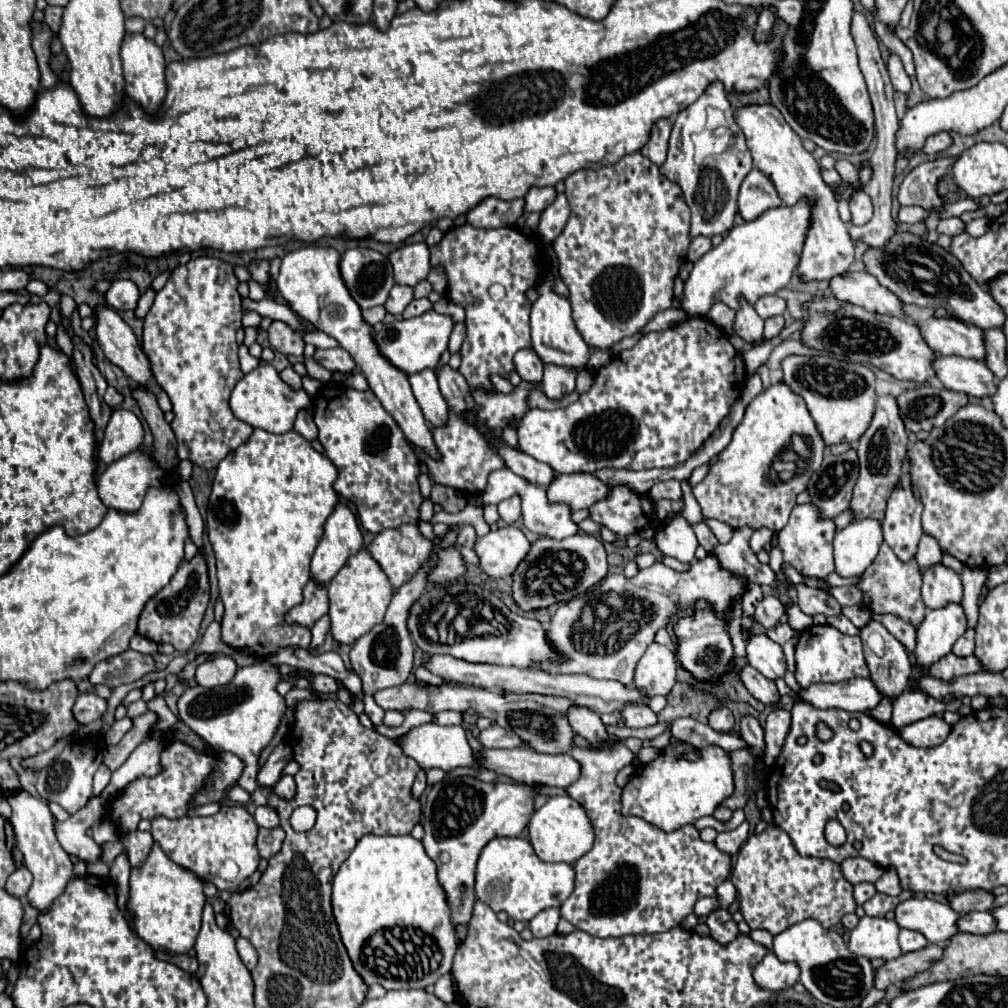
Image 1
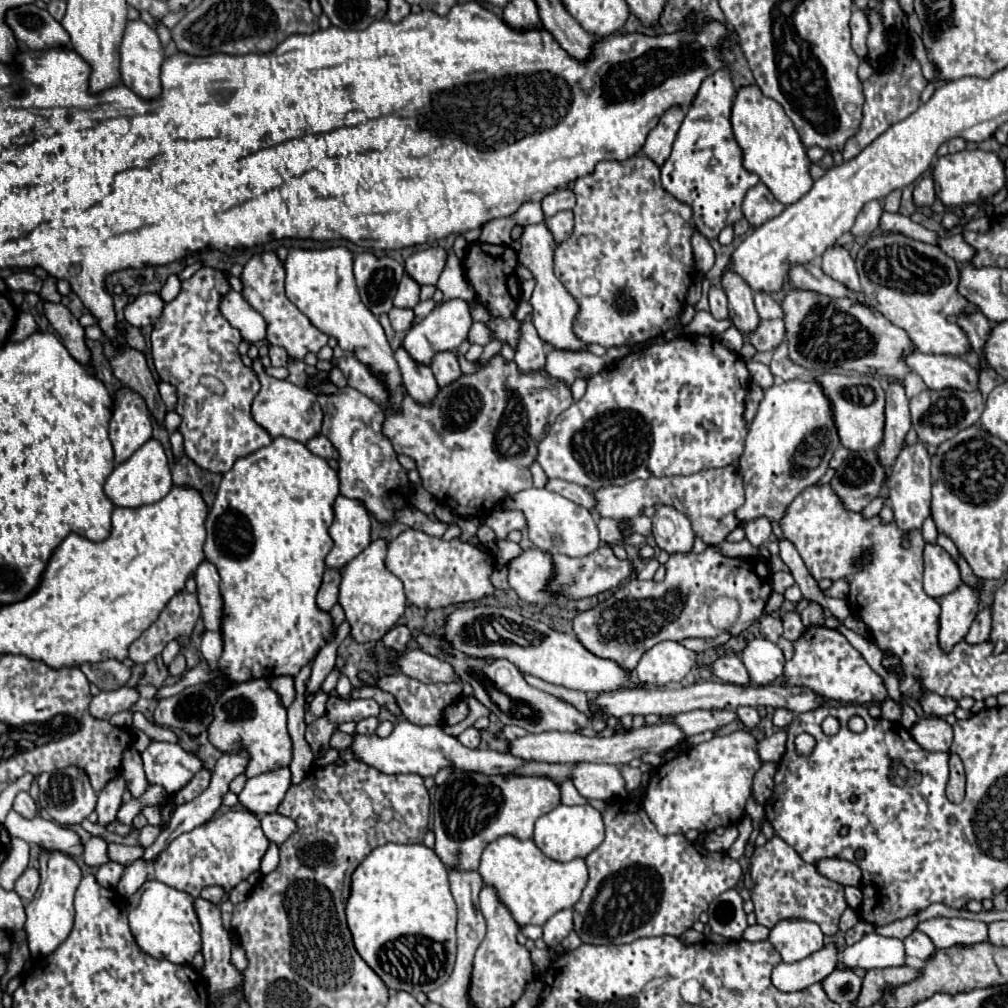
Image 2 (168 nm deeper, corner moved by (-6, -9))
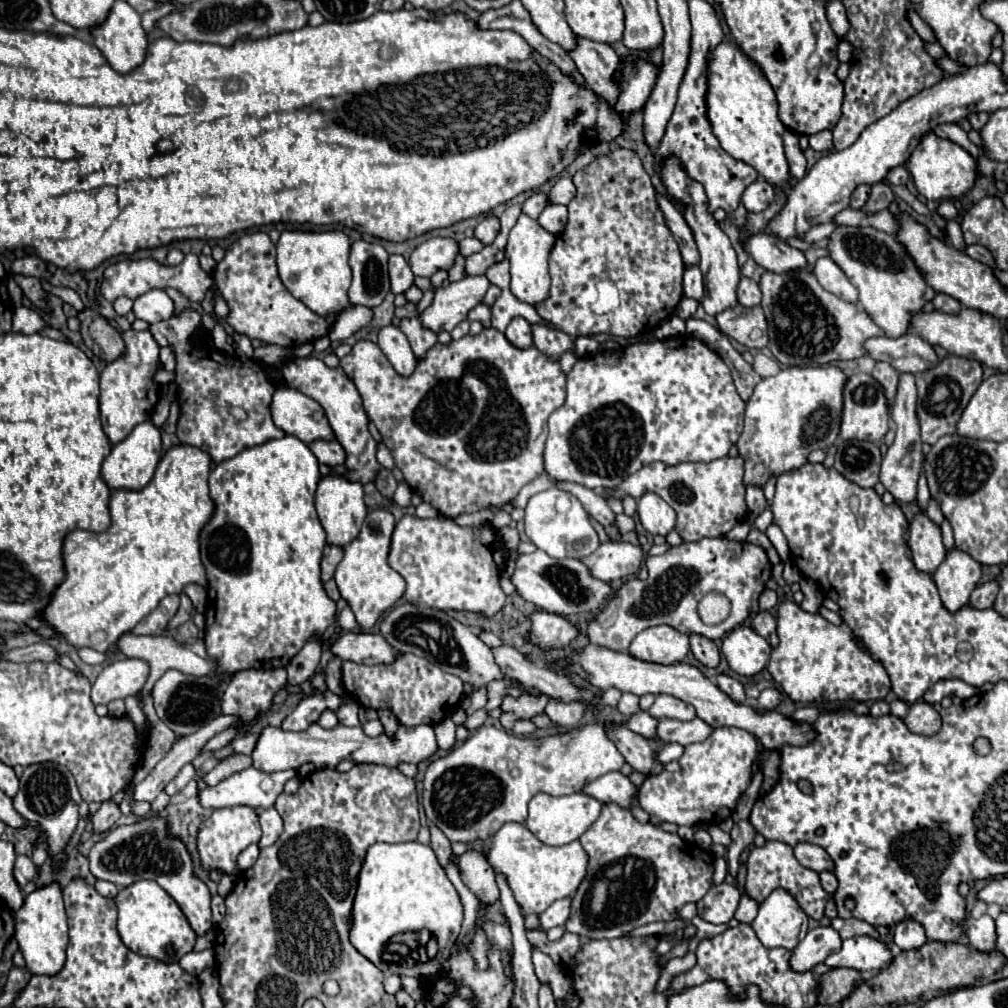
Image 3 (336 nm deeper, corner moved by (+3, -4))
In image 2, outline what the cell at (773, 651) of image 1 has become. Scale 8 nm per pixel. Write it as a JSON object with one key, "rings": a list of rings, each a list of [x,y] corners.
{"rings":[[[755,637],[741,651],[741,661],[749,671],[753,685],[769,685],[783,673],[783,651],[769,639]]]}

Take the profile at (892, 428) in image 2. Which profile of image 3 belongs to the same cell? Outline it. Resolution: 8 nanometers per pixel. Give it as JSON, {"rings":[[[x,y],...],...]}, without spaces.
{"rings":[[[876,362],[876,368],[874,368],[872,376],[882,384],[884,394],[886,394],[886,398],[888,398],[888,406],[892,408],[892,400],[894,400],[894,396],[896,396],[896,388],[898,388],[898,378],[900,378],[900,374],[898,374],[890,364]]]}

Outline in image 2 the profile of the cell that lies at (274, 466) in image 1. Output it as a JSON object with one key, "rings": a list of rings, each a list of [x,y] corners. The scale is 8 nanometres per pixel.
{"rings":[[[287,437],[273,439],[271,445],[241,457],[235,465],[223,473],[215,505],[211,507],[205,527],[205,557],[211,561],[219,575],[219,589],[223,593],[223,655],[217,661],[217,669],[209,669],[207,663],[199,663],[189,669],[175,685],[161,687],[157,697],[171,697],[185,687],[205,681],[225,679],[227,685],[237,685],[251,679],[271,679],[279,675],[295,677],[317,651],[335,639],[333,619],[327,611],[321,611],[315,603],[323,571],[325,557],[333,547],[329,527],[333,523],[333,503],[339,495],[339,477],[319,455],[313,455],[303,443]]]}

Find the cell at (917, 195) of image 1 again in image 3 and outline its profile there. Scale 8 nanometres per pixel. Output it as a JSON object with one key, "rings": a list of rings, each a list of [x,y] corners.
{"rings":[[[900,166],[900,168],[894,168],[884,182],[886,182],[886,184],[906,184],[908,180],[910,180],[908,168],[906,168],[906,166]]]}

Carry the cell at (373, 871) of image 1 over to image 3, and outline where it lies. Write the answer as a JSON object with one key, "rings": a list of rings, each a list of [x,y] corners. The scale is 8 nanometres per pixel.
{"rings":[[[402,842],[368,848],[350,914],[350,942],[376,968],[386,976],[398,974],[418,980],[440,976],[460,924],[462,902],[430,846]]]}

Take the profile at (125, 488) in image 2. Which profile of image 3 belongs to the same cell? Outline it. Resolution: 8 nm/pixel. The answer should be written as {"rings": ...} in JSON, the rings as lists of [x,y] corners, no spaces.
{"rings":[[[148,420],[138,424],[128,438],[118,442],[108,458],[102,462],[102,480],[108,484],[110,490],[142,490],[154,476],[154,470],[160,462],[160,430]]]}

